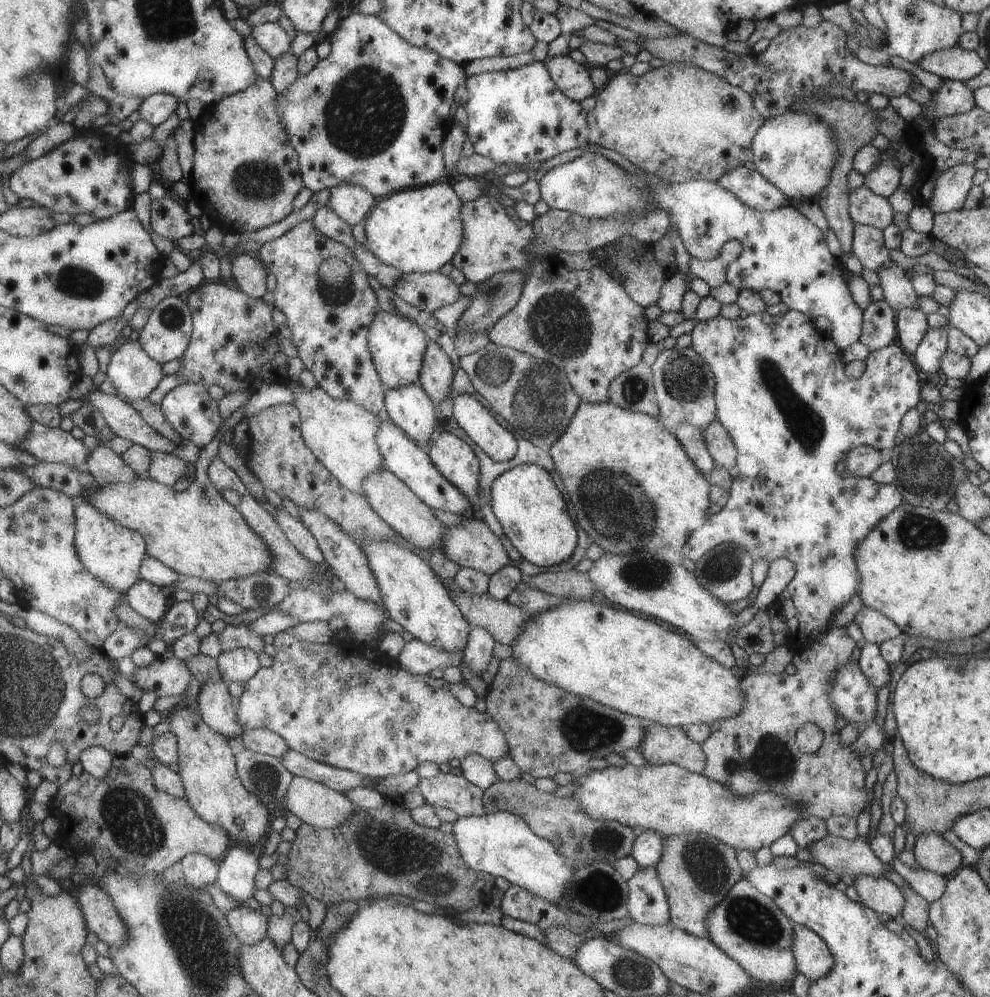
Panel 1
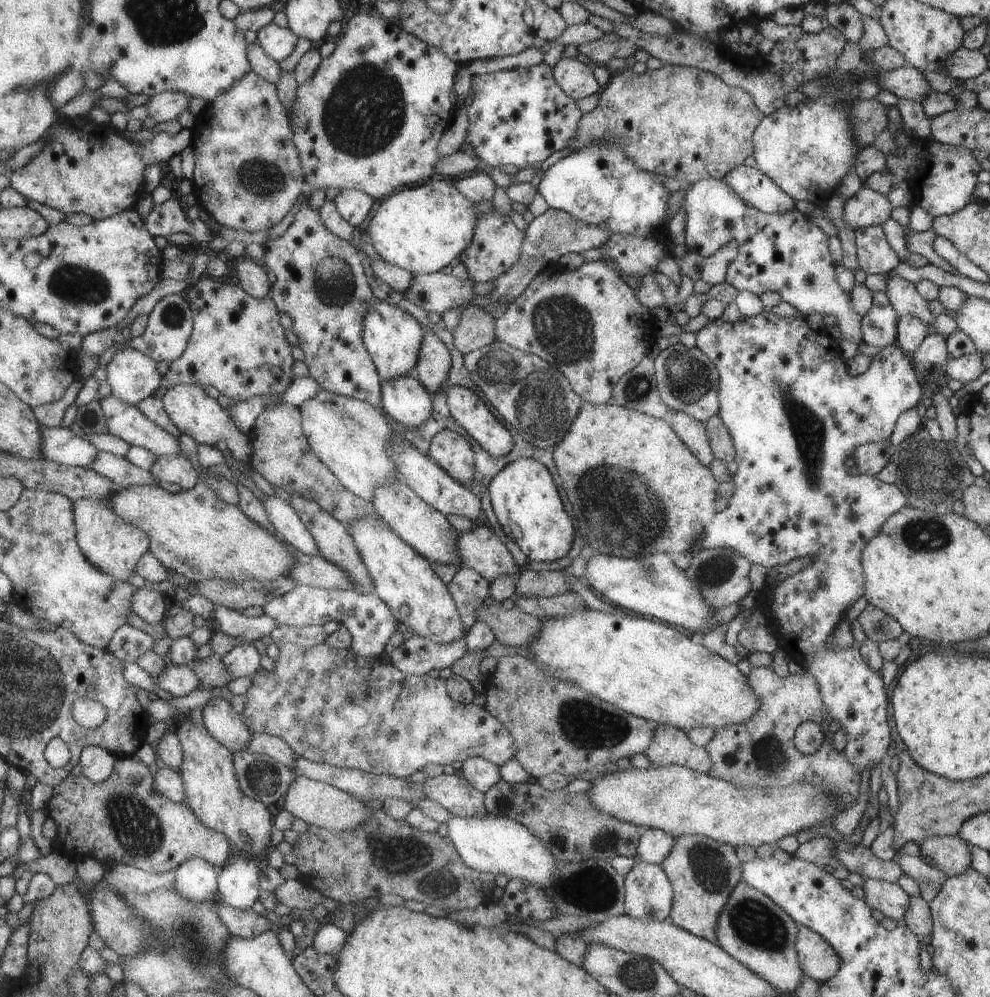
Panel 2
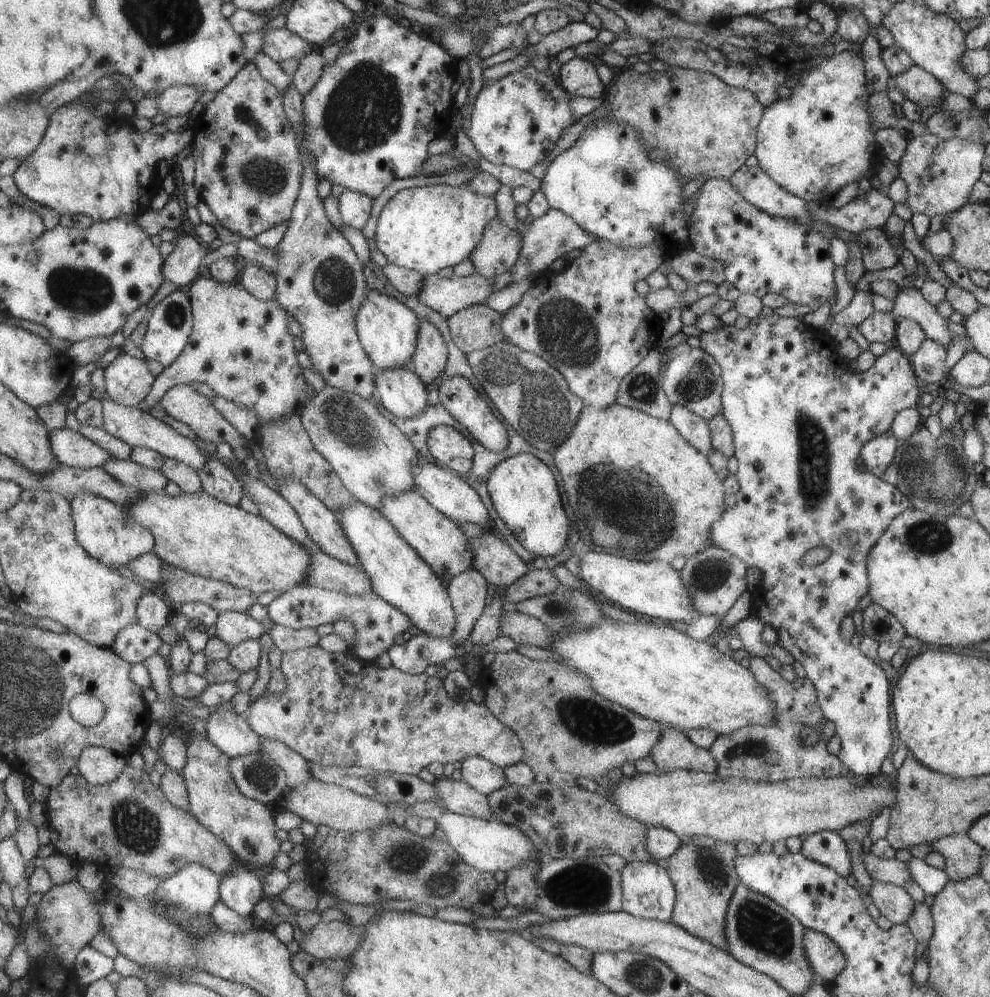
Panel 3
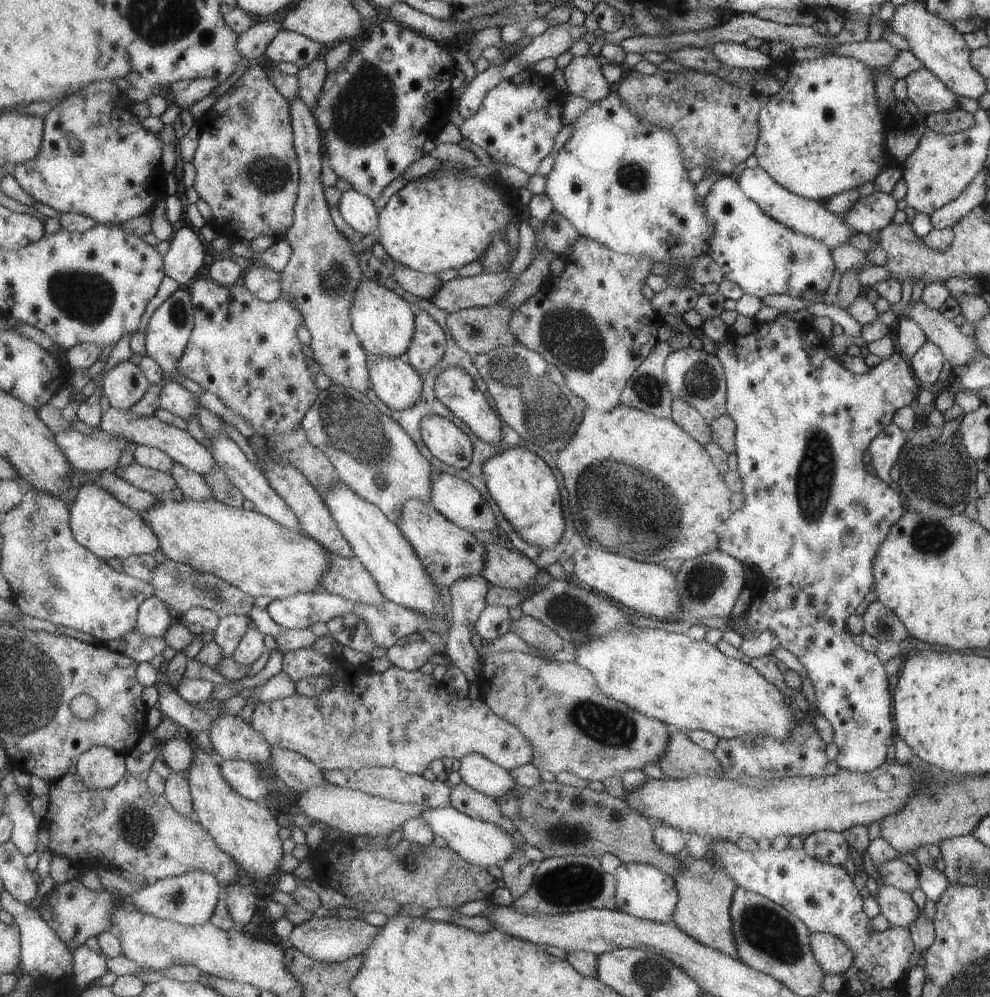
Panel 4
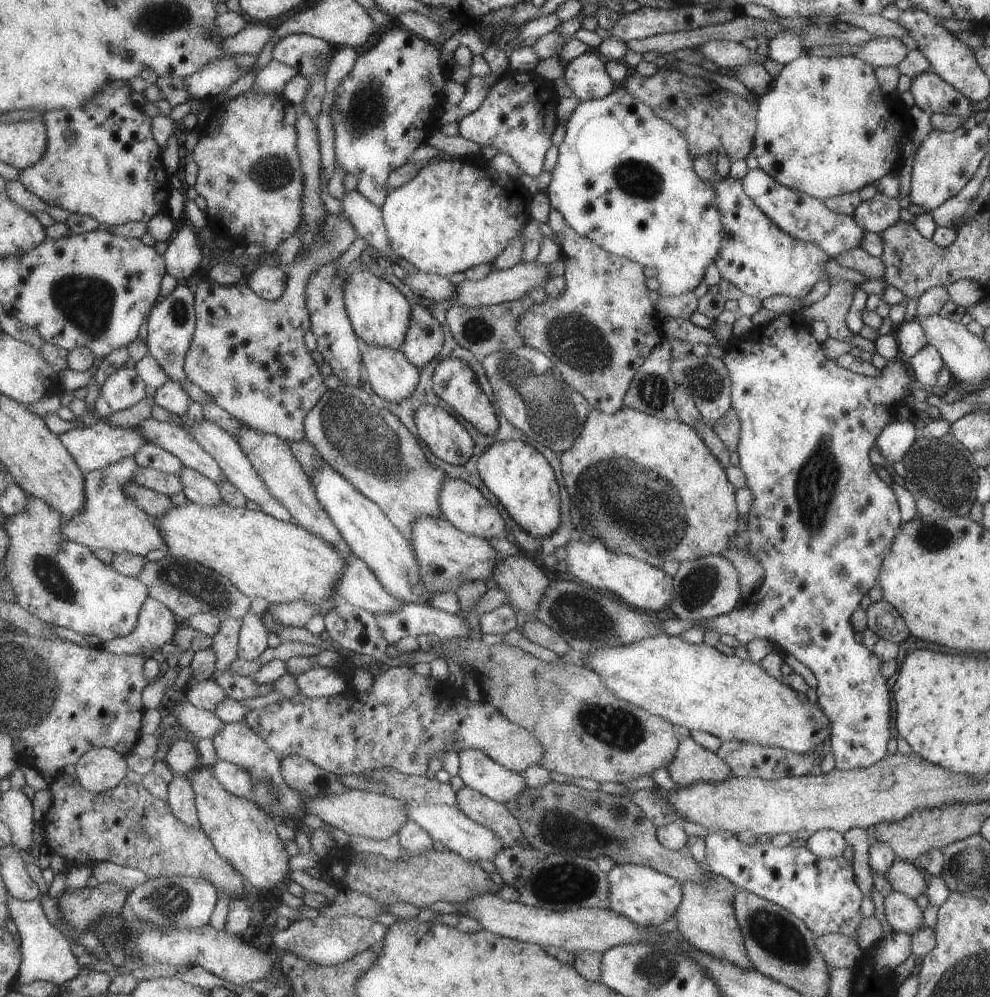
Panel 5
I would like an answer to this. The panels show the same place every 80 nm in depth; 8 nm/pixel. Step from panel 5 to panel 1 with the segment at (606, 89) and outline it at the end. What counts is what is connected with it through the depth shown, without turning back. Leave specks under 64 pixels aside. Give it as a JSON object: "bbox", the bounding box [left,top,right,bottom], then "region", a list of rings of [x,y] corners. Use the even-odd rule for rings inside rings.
{"bbox":[543,55,598,103],"region":[[[569,55],[547,57],[543,64],[555,86],[569,100],[579,103],[598,90],[589,79],[589,67],[577,64]]]}

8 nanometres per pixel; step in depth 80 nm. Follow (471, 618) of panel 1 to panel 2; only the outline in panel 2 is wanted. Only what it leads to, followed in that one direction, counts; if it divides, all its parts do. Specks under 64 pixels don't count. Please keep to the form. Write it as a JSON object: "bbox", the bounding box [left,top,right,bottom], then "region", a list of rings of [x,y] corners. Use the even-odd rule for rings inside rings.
{"bbox":[474,598,540,646],"region":[[[487,598],[474,610],[474,620],[484,622],[494,634],[494,637],[507,646],[525,646],[529,641],[534,640],[534,636],[538,633],[540,620],[530,614],[521,612],[517,607],[511,609],[501,607],[501,603]]]}

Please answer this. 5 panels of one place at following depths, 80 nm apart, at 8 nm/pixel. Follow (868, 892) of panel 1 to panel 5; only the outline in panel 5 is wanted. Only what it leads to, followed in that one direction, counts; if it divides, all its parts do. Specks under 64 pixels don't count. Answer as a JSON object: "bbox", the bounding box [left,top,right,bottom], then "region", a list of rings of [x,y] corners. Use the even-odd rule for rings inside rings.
{"bbox":[883,890,923,935],"region":[[[891,890],[883,899],[884,915],[892,930],[910,935],[923,925],[923,913],[912,898]]]}

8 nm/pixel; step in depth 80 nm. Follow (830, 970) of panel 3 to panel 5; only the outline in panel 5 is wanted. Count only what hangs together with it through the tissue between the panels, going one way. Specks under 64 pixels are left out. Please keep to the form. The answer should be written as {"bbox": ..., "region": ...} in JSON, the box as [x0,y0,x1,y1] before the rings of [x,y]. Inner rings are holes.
{"bbox":[814,933,863,970],"region":[[[839,933],[817,935],[814,937],[814,945],[829,970],[851,968],[861,960],[863,954],[855,939]]]}

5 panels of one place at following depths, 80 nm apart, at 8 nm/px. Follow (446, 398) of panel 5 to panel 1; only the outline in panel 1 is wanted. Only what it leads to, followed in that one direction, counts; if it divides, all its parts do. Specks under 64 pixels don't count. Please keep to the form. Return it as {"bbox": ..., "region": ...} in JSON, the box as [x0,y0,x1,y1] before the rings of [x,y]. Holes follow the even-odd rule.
{"bbox":[453,395,517,461],"region":[[[459,395],[453,399],[453,418],[471,439],[491,460],[508,461],[517,452],[515,438],[500,426],[485,406],[469,395]]]}

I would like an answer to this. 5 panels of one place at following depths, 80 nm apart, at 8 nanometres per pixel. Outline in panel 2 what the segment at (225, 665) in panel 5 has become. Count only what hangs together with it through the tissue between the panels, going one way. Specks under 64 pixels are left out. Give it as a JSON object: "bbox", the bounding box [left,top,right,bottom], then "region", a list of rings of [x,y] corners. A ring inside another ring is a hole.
{"bbox":[215,604,281,641],"region":[[[216,604],[215,608],[215,621],[219,624],[217,630],[225,631],[231,636],[246,641],[254,641],[265,635],[270,636],[273,630],[281,625],[278,620],[265,614],[265,612],[260,617],[247,617],[222,604]]]}

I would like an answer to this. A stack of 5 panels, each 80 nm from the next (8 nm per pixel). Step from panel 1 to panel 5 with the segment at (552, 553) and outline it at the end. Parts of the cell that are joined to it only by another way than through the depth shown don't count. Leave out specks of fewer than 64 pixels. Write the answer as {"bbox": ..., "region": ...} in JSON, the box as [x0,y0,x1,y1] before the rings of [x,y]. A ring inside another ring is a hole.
{"bbox":[476,441,560,541],"region":[[[495,441],[477,458],[476,469],[487,488],[486,494],[503,506],[507,519],[529,536],[541,541],[560,527],[560,494],[553,470],[542,450],[530,442]]]}

